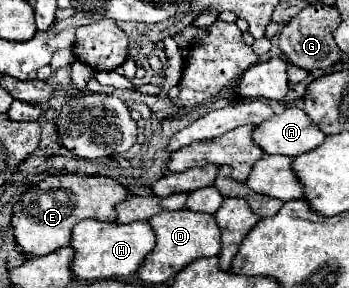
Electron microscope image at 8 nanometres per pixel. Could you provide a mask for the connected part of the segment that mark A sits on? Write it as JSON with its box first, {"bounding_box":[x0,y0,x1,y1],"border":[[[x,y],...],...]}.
{"bounding_box":[252,106,326,158],"border":[[[288,106],[264,120],[256,126],[252,138],[266,154],[284,154],[292,158],[318,148],[326,140],[324,132],[312,126],[308,114],[296,106]]]}

